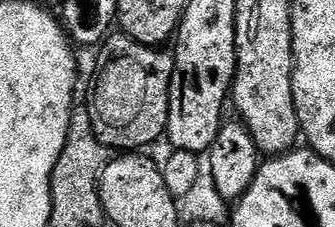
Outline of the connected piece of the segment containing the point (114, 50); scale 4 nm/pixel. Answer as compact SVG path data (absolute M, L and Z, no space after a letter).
M113 36L103 46L104 62L88 93L86 108L96 138L109 150L144 151L147 145L154 144L159 137L161 140L168 132L170 87L176 59L169 50L167 53L167 48L143 45L133 37L119 36Z

